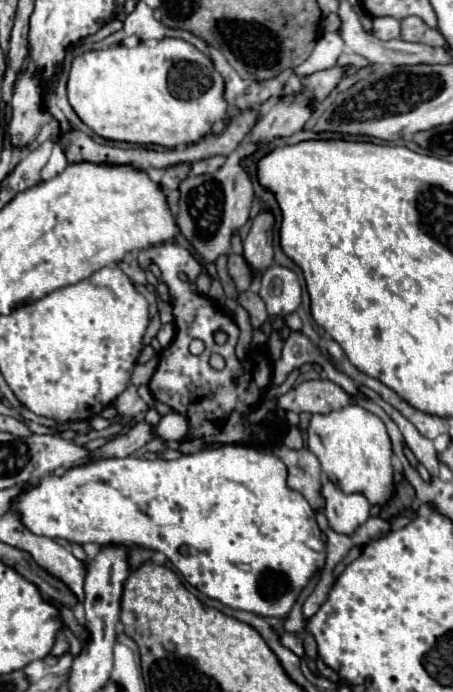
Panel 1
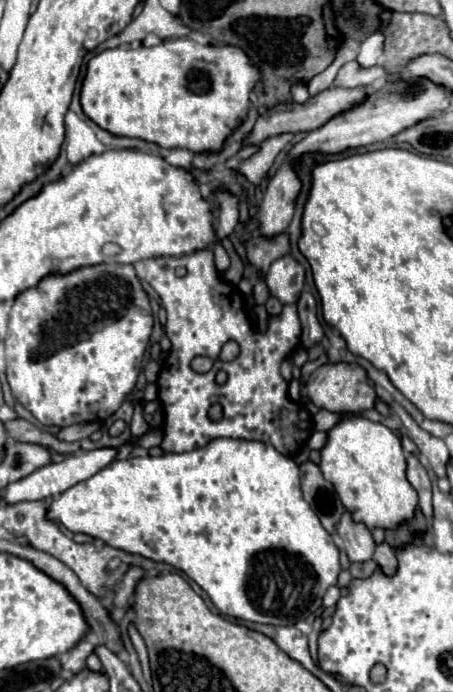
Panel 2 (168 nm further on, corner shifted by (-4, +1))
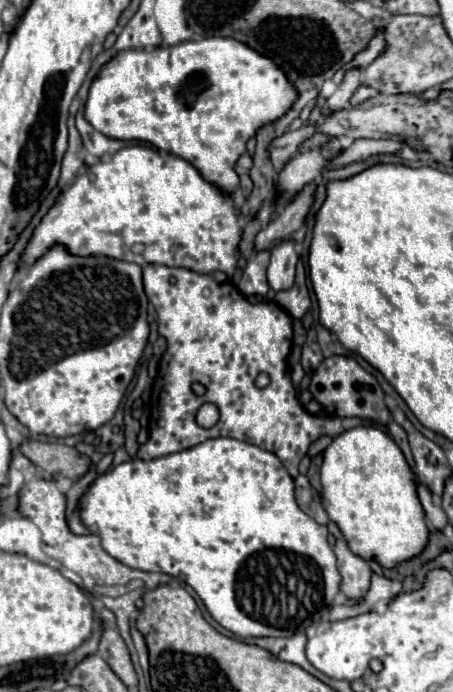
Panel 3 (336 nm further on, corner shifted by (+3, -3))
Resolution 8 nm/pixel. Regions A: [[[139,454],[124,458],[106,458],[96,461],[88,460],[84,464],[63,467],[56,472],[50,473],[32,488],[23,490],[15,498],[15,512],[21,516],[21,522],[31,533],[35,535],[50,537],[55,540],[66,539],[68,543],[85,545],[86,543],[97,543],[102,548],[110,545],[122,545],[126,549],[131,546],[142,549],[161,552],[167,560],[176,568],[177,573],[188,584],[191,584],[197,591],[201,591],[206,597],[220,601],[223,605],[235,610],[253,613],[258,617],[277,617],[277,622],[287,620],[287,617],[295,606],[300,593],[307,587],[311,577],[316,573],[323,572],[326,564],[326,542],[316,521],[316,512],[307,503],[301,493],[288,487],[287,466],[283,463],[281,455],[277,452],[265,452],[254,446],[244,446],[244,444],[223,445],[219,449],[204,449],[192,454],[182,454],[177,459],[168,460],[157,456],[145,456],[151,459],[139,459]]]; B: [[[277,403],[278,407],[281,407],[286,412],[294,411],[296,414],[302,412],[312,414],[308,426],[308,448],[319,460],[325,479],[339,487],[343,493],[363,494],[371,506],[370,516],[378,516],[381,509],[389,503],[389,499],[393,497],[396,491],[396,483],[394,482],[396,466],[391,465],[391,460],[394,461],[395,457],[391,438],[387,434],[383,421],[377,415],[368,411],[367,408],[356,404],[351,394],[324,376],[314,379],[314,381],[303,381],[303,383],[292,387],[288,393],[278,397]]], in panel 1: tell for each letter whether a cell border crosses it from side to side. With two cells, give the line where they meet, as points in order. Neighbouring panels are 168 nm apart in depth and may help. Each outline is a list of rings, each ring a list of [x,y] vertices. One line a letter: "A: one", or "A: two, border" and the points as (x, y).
A: one
B: two, border (354, 403), (329, 412), (312, 414)

